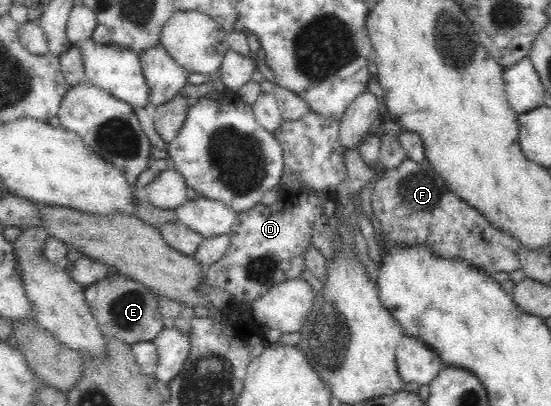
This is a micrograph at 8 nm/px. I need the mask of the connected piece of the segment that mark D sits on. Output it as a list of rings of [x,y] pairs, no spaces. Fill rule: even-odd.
[[[311,112],[298,122],[284,120],[276,129],[274,138],[280,143],[284,155],[279,179],[281,196],[275,204],[256,204],[255,208],[236,215],[229,231],[230,247],[224,257],[206,267],[205,279],[209,285],[226,291],[235,303],[252,303],[282,281],[302,278],[302,273],[307,270],[304,253],[314,244],[312,228],[321,215],[328,212],[328,205],[336,198],[336,187],[346,179],[345,148],[339,139],[339,126],[338,119]]]

